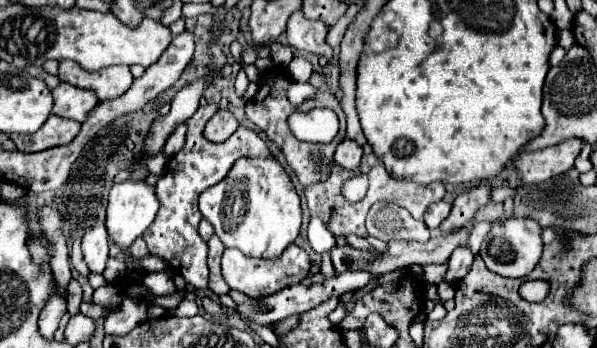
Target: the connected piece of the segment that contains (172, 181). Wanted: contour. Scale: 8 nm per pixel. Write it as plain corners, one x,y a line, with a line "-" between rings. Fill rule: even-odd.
208,103
206,107
198,107
198,111
190,119
186,119
186,143
176,155
168,159
164,177
160,177
156,183
160,209
154,223
142,235
150,253
162,257
176,273
180,273
186,279
186,283
194,285
198,291
208,287
208,249
202,237
198,235
198,195
204,189
220,183
226,177
226,173
234,167
234,161
238,161
240,157
272,157
266,141
244,126
239,126
222,143
208,141
204,137
204,125
217,111
216,103

